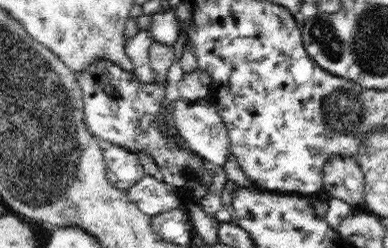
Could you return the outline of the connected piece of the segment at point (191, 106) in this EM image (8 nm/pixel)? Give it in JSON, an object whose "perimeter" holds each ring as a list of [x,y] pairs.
{"perimeter":[[[178,97],[173,105],[172,119],[174,119],[174,126],[186,146],[206,161],[224,167],[224,163],[231,154],[231,142],[228,138],[228,131],[222,122],[222,117],[218,115],[211,99],[186,100]]]}

